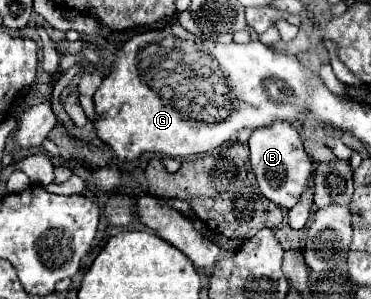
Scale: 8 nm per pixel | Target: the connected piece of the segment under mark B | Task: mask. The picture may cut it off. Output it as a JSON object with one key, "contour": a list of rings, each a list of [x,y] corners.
{"contour":[[[276,121],[268,129],[254,131],[248,139],[248,149],[250,149],[250,165],[256,175],[260,193],[270,201],[274,201],[276,205],[292,209],[298,203],[300,193],[308,185],[308,179],[314,171],[314,163],[306,155],[298,131],[290,123]]]}

